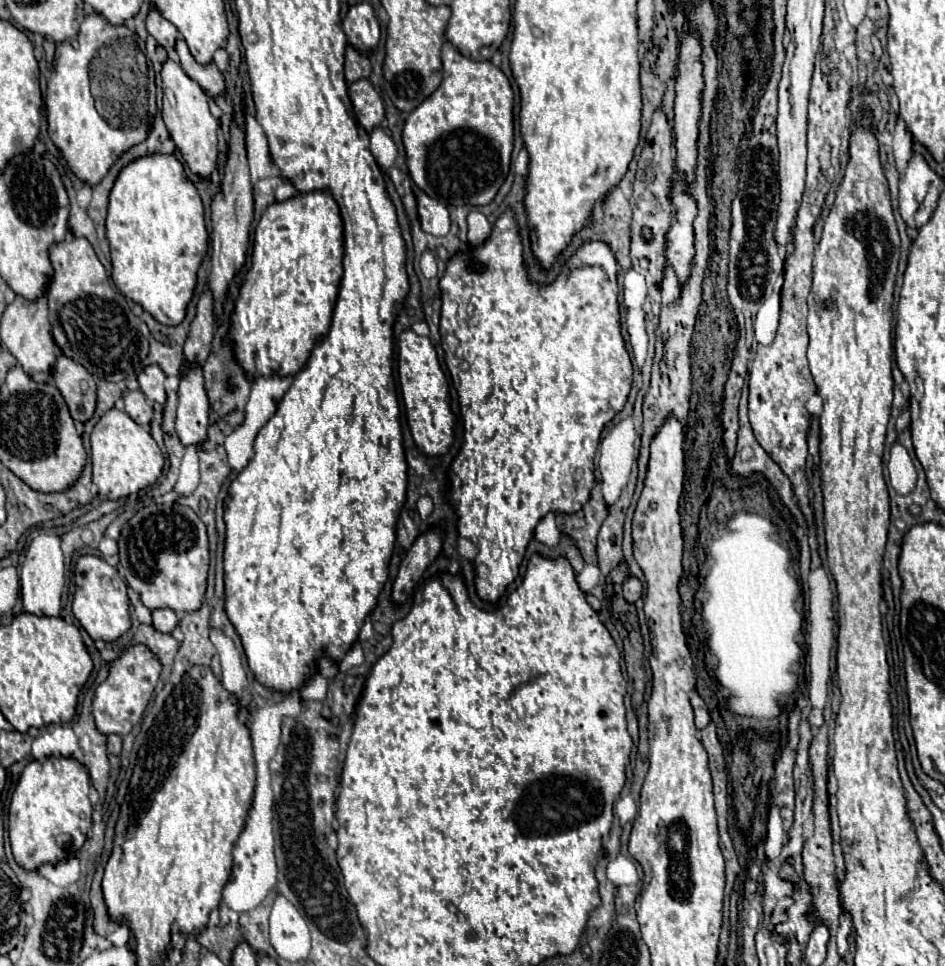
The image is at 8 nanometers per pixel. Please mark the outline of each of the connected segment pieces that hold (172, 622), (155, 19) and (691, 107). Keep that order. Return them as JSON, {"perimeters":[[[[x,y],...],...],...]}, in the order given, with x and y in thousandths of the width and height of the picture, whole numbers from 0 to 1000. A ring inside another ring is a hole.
{"perimeters":[[[[165,629],[161,634],[161,638],[163,638],[163,644],[161,646],[165,648],[165,652],[178,652],[178,654],[182,654],[184,648],[188,646],[188,638],[180,629]]],[[[161,8],[154,17],[154,29],[157,33],[165,39],[165,43],[174,50],[180,50],[186,46],[186,39],[188,39],[188,31],[186,27],[182,27],[180,21],[176,21],[165,8]]],[[[726,39],[724,46],[720,48],[720,62],[717,62],[717,81],[715,81],[715,108],[713,108],[713,135],[715,135],[715,178],[726,180],[726,186],[734,186],[734,170],[737,170],[737,143],[739,143],[739,124],[741,124],[741,95],[745,91],[743,85],[743,66],[739,64],[741,60],[741,46],[737,39]]]]}

